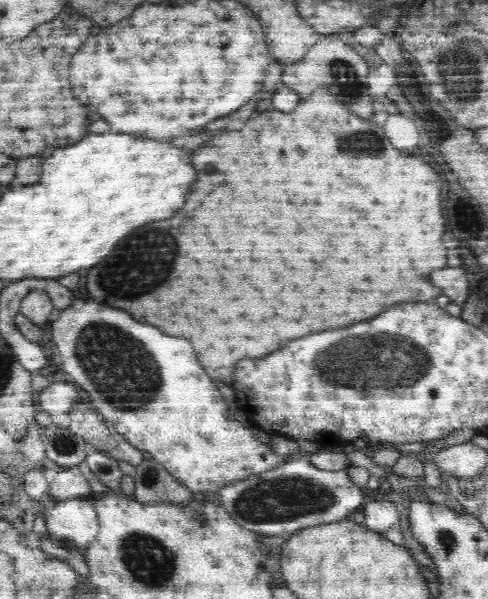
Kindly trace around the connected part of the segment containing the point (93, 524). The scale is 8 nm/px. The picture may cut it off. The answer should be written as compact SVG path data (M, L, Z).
M64 498L58 502L45 501L41 514L41 528L52 539L66 539L76 546L87 547L99 536L99 519L93 500L82 498Z

